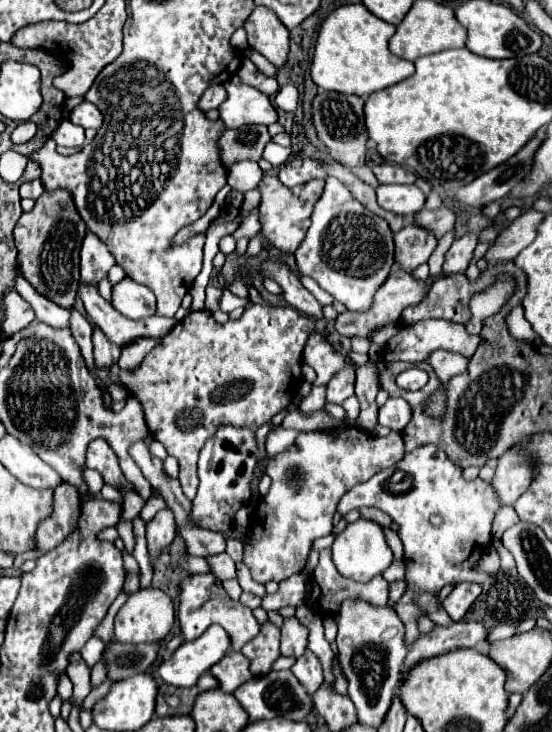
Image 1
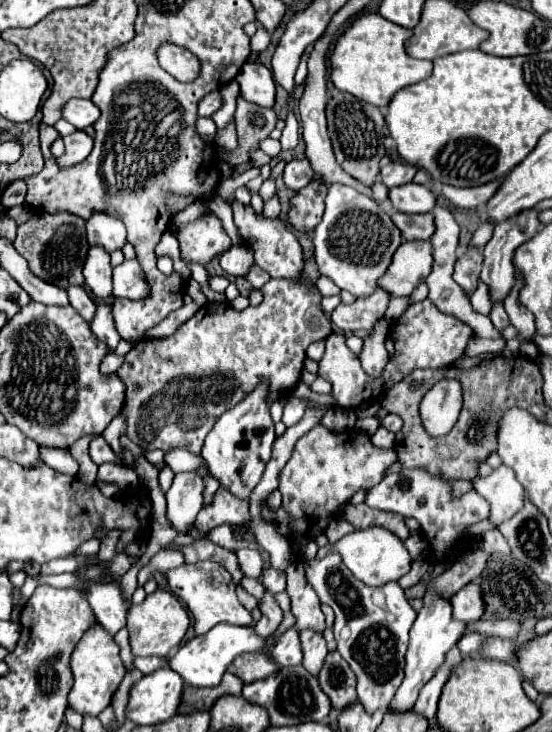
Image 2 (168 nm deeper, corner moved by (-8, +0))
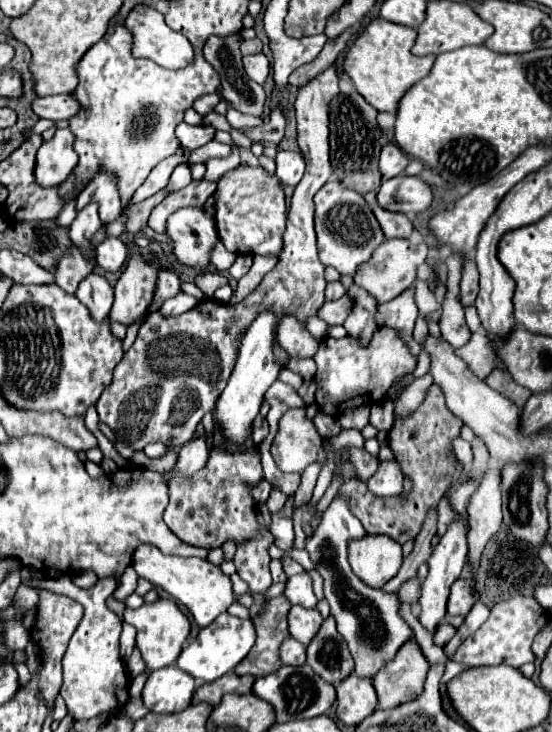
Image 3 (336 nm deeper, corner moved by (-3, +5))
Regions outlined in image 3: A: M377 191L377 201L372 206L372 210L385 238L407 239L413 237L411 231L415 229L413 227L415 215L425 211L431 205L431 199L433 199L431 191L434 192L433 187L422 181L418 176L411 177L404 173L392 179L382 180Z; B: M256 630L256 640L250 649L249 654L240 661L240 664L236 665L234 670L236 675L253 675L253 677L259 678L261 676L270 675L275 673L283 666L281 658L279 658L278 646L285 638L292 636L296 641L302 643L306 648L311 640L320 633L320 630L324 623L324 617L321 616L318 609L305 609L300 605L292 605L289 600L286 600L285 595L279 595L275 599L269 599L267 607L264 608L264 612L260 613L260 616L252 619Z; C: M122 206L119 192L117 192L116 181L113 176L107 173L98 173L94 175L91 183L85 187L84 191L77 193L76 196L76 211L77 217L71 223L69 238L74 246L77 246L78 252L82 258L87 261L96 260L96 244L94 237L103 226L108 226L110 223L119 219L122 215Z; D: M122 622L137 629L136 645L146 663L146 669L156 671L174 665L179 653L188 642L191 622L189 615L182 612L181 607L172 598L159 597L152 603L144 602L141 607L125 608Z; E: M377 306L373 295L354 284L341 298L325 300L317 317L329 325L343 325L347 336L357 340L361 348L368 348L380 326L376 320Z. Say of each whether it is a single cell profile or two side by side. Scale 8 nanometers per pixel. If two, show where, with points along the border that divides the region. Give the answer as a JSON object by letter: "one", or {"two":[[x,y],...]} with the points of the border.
{"A":{"two":[[376,203],[388,210],[404,213],[413,219]]},"B":{"two":[[292,606],[287,613],[287,630],[290,635]]},"C":{"two":[[77,211],[93,202],[97,206],[98,217],[104,225]]},"D":"one","E":{"two":[[346,294],[348,293],[355,303],[343,325]]}}

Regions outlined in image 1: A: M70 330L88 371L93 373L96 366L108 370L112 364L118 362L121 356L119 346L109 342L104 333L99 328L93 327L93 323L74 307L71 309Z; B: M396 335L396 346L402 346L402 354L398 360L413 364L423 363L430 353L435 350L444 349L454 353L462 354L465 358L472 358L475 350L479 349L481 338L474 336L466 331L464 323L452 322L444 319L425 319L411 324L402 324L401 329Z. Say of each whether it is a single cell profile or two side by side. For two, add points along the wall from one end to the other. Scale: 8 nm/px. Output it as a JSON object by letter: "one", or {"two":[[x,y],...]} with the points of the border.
{"A":{"two":[[93,327],[90,340],[92,342],[93,360],[96,365]]},"B":"one"}

